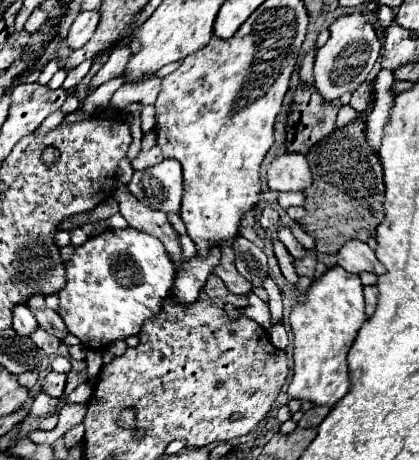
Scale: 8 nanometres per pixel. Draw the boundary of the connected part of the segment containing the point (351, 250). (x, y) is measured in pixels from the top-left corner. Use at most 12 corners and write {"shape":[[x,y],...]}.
{"shape":[[347,241],[337,263],[349,273],[387,269],[363,241]]}

